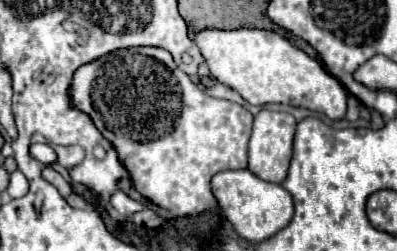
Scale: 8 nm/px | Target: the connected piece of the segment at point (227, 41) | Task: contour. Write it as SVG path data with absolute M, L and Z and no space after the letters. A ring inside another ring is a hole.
M202 30L194 36L212 76L234 88L246 102L264 104L288 104L314 112L322 112L332 120L340 120L346 114L346 88L306 52L290 44L286 38L270 30Z

